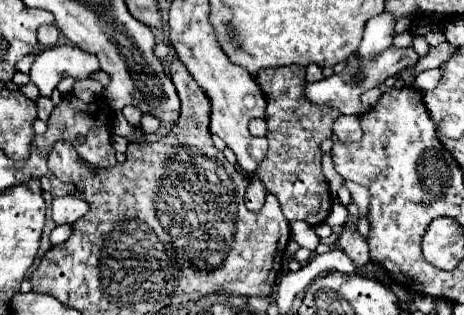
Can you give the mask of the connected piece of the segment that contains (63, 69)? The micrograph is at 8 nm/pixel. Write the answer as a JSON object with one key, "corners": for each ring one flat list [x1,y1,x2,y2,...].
{"corners":[[53,46,37,54,29,78,39,88,41,96,51,96,59,80,67,76,85,80,99,70,99,58,95,54,81,52,77,46]]}

